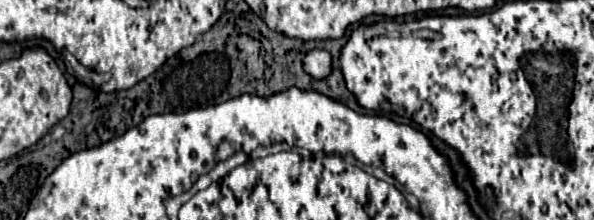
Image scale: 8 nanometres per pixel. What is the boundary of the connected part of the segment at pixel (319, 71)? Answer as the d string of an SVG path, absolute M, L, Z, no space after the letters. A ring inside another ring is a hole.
M312 49L304 57L304 71L314 79L326 79L332 73L332 55L326 49Z

